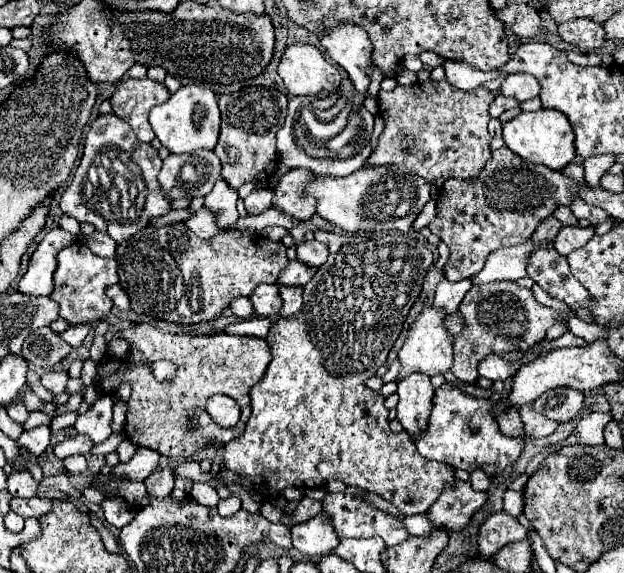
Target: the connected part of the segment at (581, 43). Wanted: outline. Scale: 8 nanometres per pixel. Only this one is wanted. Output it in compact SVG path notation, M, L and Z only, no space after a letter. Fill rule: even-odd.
M574 18L570 22L558 24L558 34L564 42L576 46L580 52L590 52L604 44L604 26L590 18Z

